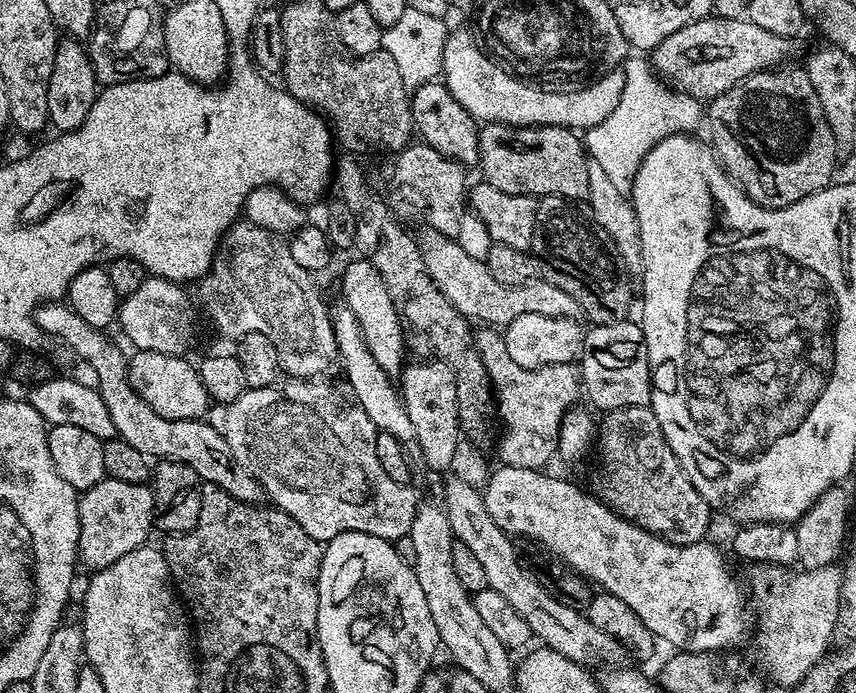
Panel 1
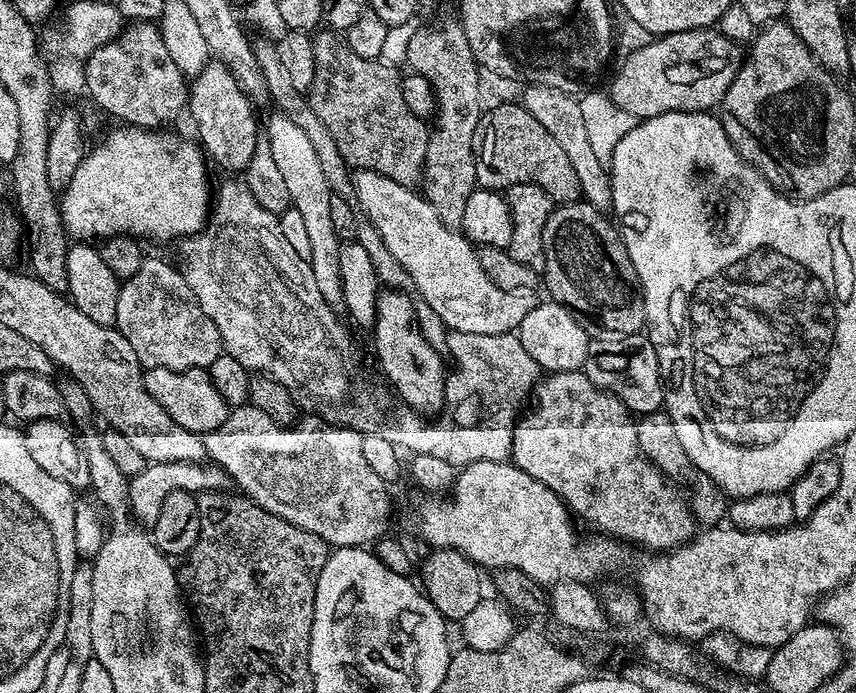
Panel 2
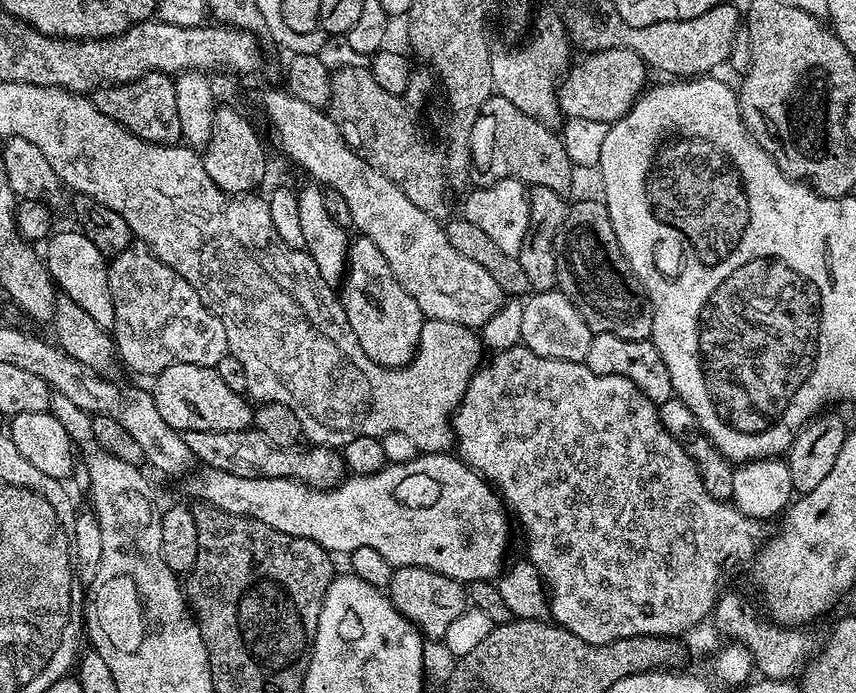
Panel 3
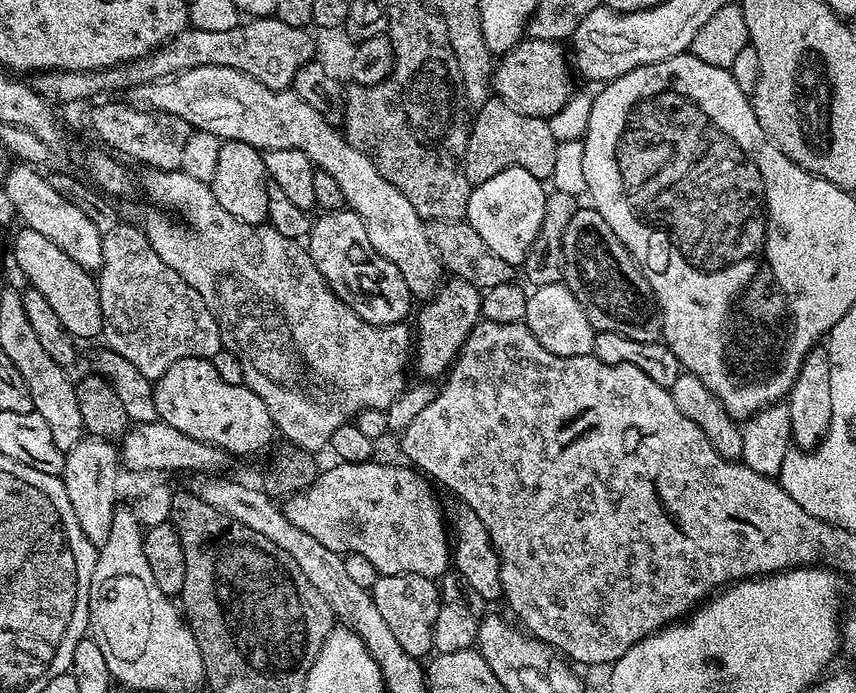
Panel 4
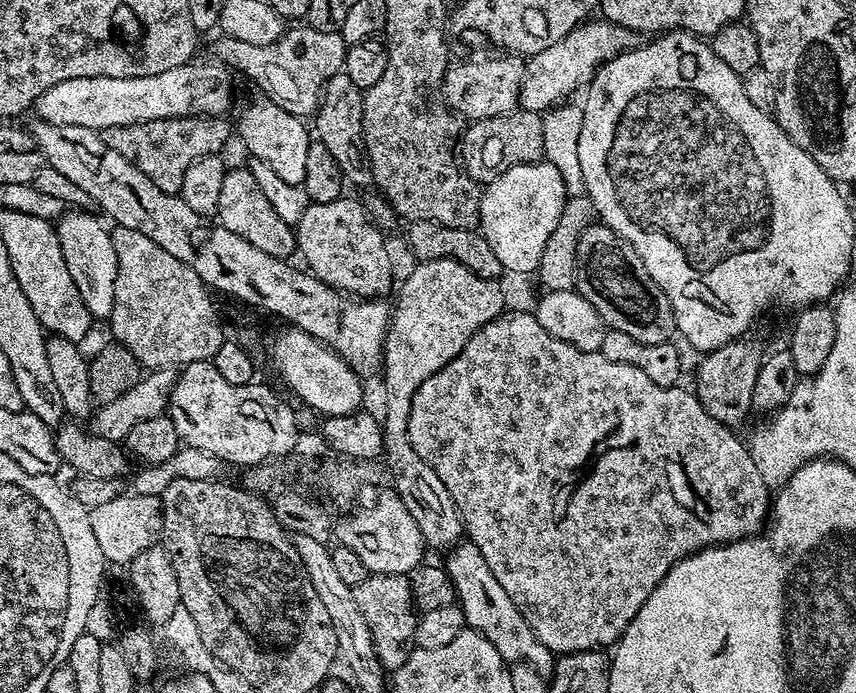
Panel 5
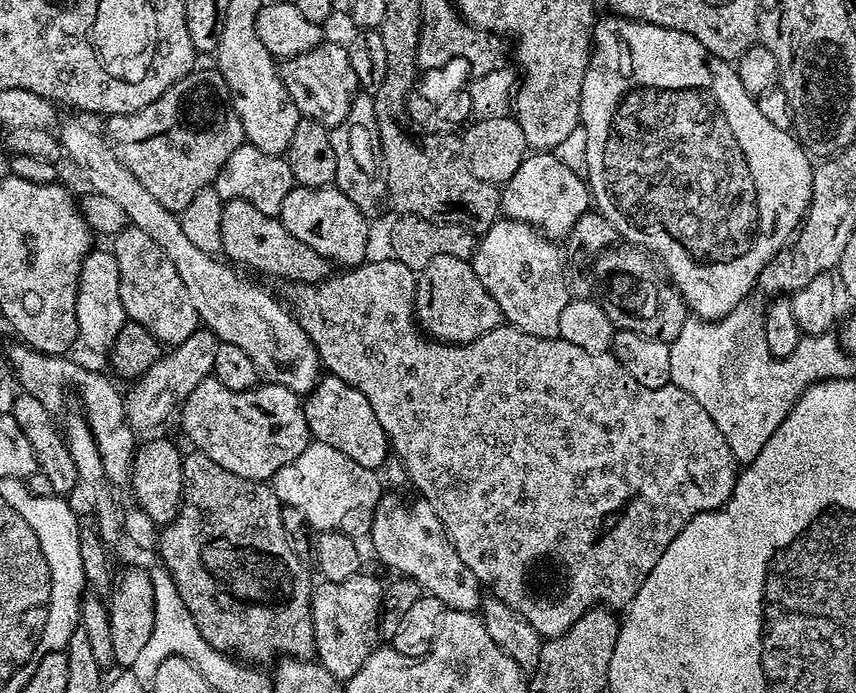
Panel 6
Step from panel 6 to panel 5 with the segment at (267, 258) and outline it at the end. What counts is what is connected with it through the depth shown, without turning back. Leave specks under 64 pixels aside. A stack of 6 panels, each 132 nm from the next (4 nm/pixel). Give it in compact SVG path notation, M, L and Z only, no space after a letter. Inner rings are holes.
M246 166L240 168L229 167L222 178L222 190L218 193L218 206L216 207L215 219L230 234L238 234L238 238L246 238L258 250L266 254L274 254L281 258L291 257L297 251L296 233L293 225L282 222L270 206L270 201L262 195L262 190L255 181L251 171Z

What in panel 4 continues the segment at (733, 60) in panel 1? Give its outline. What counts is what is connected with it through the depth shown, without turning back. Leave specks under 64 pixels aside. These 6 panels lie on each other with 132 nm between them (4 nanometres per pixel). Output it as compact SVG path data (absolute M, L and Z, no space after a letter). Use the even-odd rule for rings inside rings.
M525 38L516 44L511 51L497 61L492 75L493 91L512 107L531 117L542 117L548 119L558 112L566 104L572 95L570 89L570 74L566 64L568 54L564 52L565 45L561 41Z

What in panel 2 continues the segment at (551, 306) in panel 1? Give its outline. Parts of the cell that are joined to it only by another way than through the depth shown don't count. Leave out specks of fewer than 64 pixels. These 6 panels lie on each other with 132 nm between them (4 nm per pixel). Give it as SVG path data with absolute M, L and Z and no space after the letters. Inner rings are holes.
M360 170L352 176L352 196L363 219L376 227L378 234L382 236L382 242L386 242L386 250L390 250L390 254L398 258L406 274L410 274L412 288L420 291L423 303L437 321L440 319L445 324L445 329L466 334L516 332L522 318L526 318L526 314L534 310L538 300L537 297L532 297L531 291L507 292L494 286L494 282L486 278L486 270L482 270L482 262L478 262L477 249L472 241L457 229L447 228L438 218L431 202L424 199L419 191L394 182L394 178Z

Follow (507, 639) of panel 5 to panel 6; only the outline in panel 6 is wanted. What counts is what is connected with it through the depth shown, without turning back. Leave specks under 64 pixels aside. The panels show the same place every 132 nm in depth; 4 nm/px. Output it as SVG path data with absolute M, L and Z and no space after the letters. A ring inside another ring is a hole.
M384 494L373 516L370 541L376 556L396 574L412 577L427 595L438 598L445 609L454 612L476 612L482 604L482 585L470 566L458 558L438 514L422 498L408 505L400 496Z

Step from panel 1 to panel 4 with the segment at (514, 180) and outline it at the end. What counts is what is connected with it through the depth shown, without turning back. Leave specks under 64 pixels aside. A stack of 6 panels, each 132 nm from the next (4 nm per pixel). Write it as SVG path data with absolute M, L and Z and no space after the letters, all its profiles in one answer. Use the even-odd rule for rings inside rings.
M501 98L485 100L484 104L475 113L475 116L476 121L471 121L470 124L468 145L464 148L464 173L469 184L475 186L486 182L486 178L494 178L494 174L498 174L507 168L530 170L530 174L534 174L534 178L543 181L547 181L549 179L548 176L555 174L558 141L554 138L554 134L550 134L550 126L547 119L524 114Z

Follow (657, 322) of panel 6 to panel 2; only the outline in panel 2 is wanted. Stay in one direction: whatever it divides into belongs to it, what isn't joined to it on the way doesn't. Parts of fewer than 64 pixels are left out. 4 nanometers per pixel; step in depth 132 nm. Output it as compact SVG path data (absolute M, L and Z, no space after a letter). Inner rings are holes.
M586 202L553 207L550 218L546 218L546 230L542 230L542 250L544 251L542 284L548 287L548 292L552 295L549 297L563 308L571 310L573 316L585 328L593 333L610 337L634 336L645 327L646 302L638 270L634 270L634 262L630 262L630 254L626 250L623 238L620 237L619 227L605 213Z

